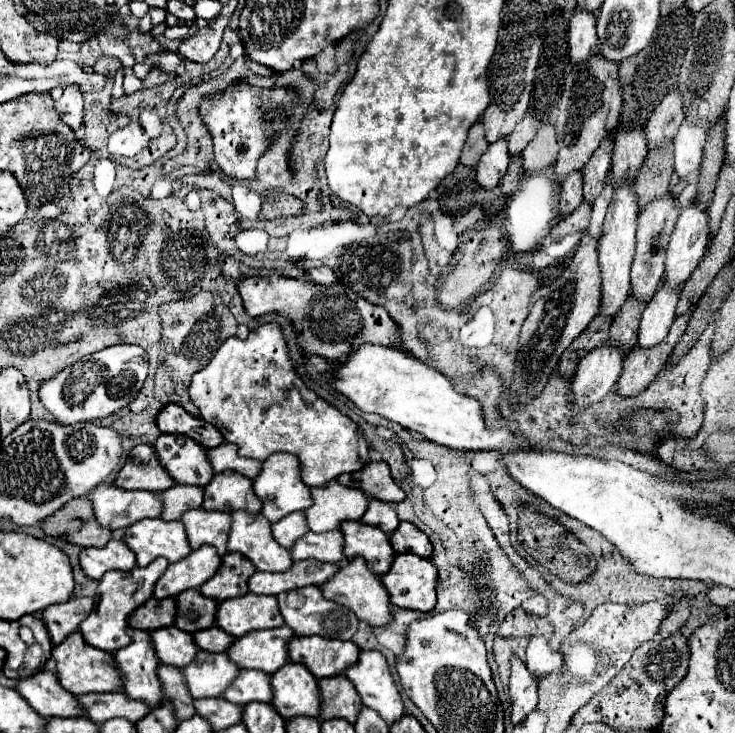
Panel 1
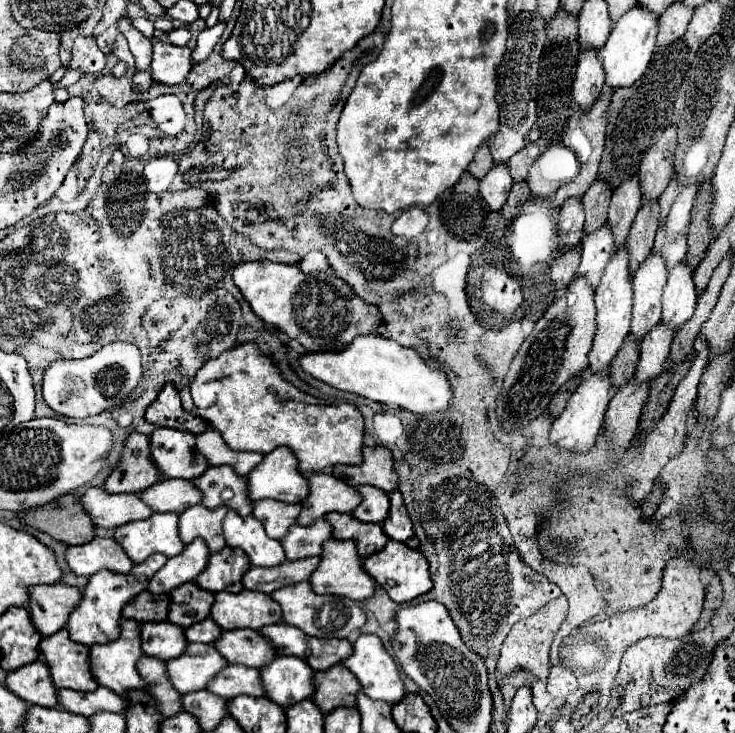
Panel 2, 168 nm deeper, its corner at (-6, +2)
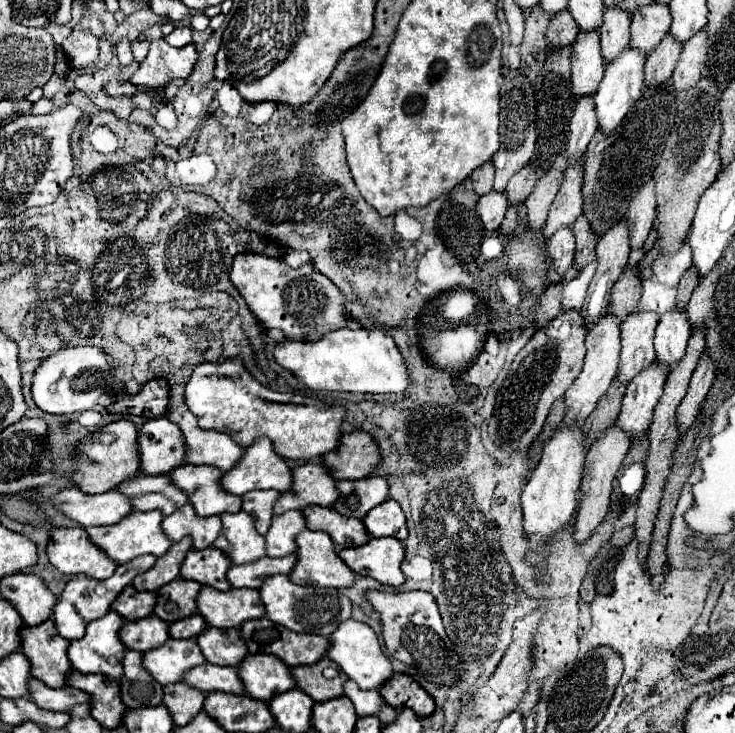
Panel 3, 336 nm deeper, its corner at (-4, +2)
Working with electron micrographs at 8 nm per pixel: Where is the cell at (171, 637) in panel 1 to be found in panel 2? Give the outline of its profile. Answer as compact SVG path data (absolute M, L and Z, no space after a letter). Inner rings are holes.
M172 622L140 624L142 652L160 660L170 660L180 656L186 648L184 630Z

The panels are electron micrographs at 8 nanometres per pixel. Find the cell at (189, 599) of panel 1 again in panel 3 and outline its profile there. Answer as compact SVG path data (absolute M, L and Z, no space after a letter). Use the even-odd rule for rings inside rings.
M176 578L174 582L166 584L164 588L160 588L156 592L158 602L156 602L154 614L168 624L196 614L198 612L196 598L198 598L200 588L202 588L202 584L198 584L198 582Z

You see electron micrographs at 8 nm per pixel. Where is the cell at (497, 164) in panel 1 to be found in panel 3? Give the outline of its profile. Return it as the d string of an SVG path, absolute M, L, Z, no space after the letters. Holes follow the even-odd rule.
M494 190L488 192L486 196L480 196L480 200L476 204L478 216L484 222L486 230L498 230L506 208L508 208L506 194L504 192L494 192Z

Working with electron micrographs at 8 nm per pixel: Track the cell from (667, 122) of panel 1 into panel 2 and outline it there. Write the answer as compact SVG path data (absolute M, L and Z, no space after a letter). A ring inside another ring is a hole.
M666 128L664 136L648 150L646 158L640 164L640 186L642 202L658 200L672 180L672 156L676 148L676 128Z

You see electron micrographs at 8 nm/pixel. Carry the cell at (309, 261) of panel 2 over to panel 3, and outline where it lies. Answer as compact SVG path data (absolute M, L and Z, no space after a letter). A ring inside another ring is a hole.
M286 250L284 262L288 266L292 266L292 268L300 268L302 264L308 264L310 262L310 254L304 252L304 250Z

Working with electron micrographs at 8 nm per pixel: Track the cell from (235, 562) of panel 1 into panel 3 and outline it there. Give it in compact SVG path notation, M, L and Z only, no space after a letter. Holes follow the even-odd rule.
M214 546L206 550L190 550L180 576L184 580L200 582L202 586L212 586L216 590L230 590L230 582L226 580L226 572L230 570L230 560L226 560L226 554Z

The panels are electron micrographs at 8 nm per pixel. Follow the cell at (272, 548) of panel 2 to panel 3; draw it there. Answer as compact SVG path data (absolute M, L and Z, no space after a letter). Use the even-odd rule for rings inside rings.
M246 512L222 514L222 530L214 540L214 546L220 548L234 564L258 562L266 556L266 540L254 528L254 520Z

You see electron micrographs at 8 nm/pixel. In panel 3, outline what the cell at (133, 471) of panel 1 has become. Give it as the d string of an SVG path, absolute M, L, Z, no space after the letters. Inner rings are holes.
M118 420L102 428L102 432L112 434L114 440L110 444L98 440L86 440L78 448L78 470L74 474L76 486L86 494L102 494L116 490L124 480L140 476L140 456L138 456L138 430L130 420Z

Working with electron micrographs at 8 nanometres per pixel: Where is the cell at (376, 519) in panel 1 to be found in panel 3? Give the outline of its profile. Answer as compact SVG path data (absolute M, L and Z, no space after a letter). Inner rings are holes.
M370 476L362 480L340 480L336 482L340 490L340 498L336 500L334 508L350 518L364 520L366 512L382 504L388 496L388 484L380 476Z

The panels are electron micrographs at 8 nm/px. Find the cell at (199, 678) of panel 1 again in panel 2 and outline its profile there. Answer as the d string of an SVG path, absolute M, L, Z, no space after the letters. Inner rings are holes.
M188 644L186 650L178 658L168 660L166 666L172 686L184 694L204 690L208 680L226 668L228 662L212 644Z

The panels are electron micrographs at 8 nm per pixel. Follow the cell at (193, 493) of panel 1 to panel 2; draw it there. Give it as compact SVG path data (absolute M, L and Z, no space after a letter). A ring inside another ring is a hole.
M158 480L144 492L140 492L144 504L148 504L154 512L174 512L182 514L186 508L200 502L200 492L192 488L190 480Z

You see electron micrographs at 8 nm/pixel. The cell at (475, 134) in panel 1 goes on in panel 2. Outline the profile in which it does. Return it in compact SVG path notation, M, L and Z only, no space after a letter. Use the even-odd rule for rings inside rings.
M484 144L484 146L480 146L480 150L476 152L476 156L474 156L474 160L472 160L472 164L468 166L468 170L470 170L470 174L472 176L476 176L478 180L480 178L484 178L484 174L488 174L488 170L492 168L492 156L490 156L490 148Z

